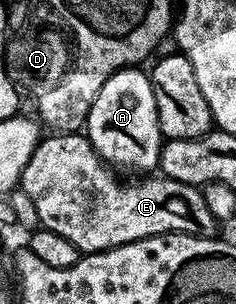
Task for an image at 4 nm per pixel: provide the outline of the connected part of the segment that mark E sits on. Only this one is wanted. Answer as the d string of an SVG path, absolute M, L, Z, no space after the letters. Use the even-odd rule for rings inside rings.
M75 131L41 138L24 167L20 187L35 203L41 228L56 231L56 235L64 235L64 239L75 245L82 255L103 253L105 249L115 249L117 245L127 245L145 237L154 237L158 233L191 233L193 237L213 238L219 236L220 223L212 211L208 211L208 203L204 203L199 186L180 183L161 175L146 175L138 179L142 181L121 181L114 176L118 175L95 151L89 137Z

